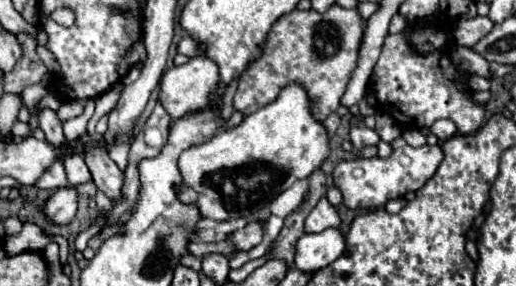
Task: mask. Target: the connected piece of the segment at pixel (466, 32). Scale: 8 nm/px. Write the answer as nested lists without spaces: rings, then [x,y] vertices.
[[[469,18],[469,20],[457,20],[453,28],[453,38],[459,46],[475,46],[489,30],[493,28],[493,22],[489,18]]]

